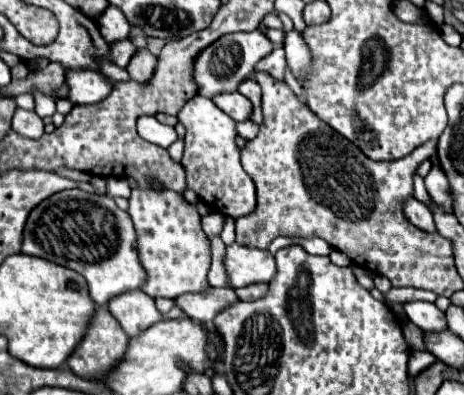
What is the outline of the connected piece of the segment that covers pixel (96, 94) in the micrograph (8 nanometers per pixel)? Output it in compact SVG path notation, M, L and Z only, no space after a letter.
M70 71L68 73L68 99L74 105L98 103L112 91L112 83L94 71Z

